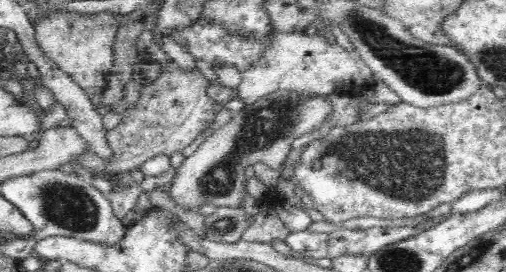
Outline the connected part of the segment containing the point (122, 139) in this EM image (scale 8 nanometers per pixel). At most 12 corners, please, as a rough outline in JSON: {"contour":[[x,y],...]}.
{"contour":[[174,60],[106,134],[106,172],[183,151],[214,124],[210,80]]}

